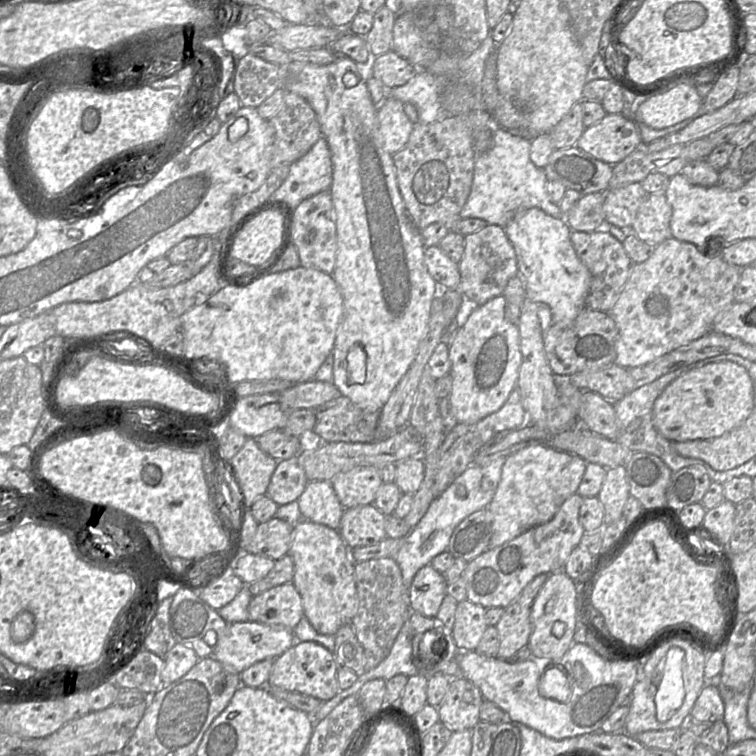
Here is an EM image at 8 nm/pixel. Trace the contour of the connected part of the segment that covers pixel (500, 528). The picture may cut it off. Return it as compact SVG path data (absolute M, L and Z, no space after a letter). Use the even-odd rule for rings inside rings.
M531 444L506 457L501 479L487 509L493 515L489 547L500 546L530 528L549 522L563 502L577 493L587 462L550 444Z

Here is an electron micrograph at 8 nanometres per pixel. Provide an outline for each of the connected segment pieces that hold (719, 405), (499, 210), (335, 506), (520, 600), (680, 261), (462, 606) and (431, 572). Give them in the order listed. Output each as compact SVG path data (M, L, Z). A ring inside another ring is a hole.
M733 361L709 363L671 382L653 406L656 430L671 442L717 438L739 427L754 409L754 386L748 371Z
M495 120L492 125L489 128L491 145L484 152L477 154L475 158L473 183L469 197L460 212L461 218L479 218L488 224L505 228L519 212L530 208L539 208L555 218L563 217L559 204L554 203L547 192L548 179L544 169L536 167L530 159L530 140L501 128Z
M309 481L297 502L302 519L339 530L344 508L331 481Z
M549 574L536 576L507 608L496 625L500 647L497 657L511 660L523 647L528 645L532 626L530 610L535 597L548 579Z
M673 237L656 245L646 261L632 265L629 278L609 312L617 327L615 364L628 370L643 366L711 332L716 318L735 302L734 290L741 269L719 256L708 257L693 243Z
M468 599L458 603L452 636L460 652L476 651L487 628L485 608Z
M431 564L422 567L409 588L409 606L412 612L435 618L447 595L444 575Z

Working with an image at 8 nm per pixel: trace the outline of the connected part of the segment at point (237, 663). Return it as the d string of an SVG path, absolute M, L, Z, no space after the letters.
M246 621L228 624L221 633L213 655L216 660L241 673L251 665L266 660L276 659L296 643L293 630L285 627L269 626L258 622Z

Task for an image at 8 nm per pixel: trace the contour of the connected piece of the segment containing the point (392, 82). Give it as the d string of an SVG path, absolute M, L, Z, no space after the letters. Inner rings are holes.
M394 50L372 58L372 76L386 89L402 86L417 74L417 68Z

